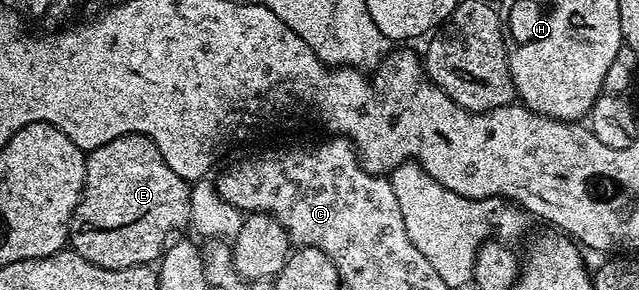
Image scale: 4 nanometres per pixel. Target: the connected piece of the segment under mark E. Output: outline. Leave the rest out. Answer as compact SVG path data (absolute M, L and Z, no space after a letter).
M134 133L132 135L122 135L120 138L113 139L112 142L104 146L96 147L86 155L85 164L85 184L82 187L81 198L78 200L78 206L73 212L73 218L70 219L70 234L68 242L71 251L80 254L85 261L92 262L96 266L104 266L105 269L126 269L134 265L155 263L161 259L162 253L166 251L169 244L176 235L179 235L184 228L191 225L191 185L189 181L180 178L178 174L165 162L163 155L160 154L159 147L156 146L153 139L146 135Z

